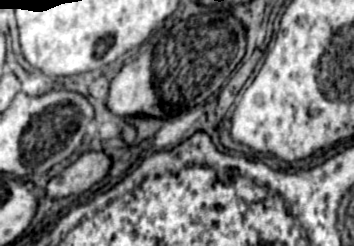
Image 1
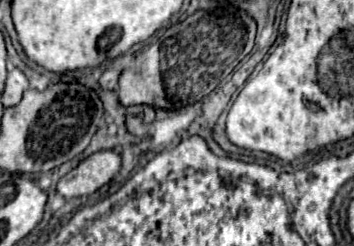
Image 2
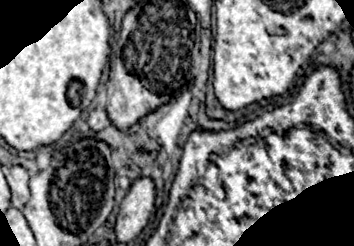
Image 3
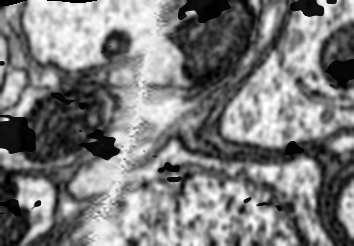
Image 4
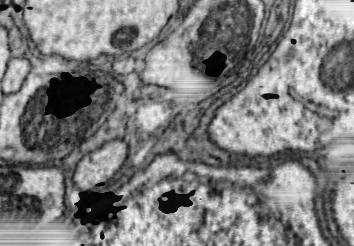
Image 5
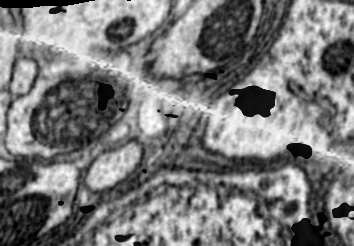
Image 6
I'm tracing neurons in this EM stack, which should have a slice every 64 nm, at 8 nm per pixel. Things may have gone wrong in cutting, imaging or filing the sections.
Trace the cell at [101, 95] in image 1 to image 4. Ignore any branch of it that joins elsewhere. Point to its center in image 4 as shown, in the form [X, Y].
[125, 76]

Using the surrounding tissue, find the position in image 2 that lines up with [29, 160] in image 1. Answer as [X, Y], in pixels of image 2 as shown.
[34, 160]

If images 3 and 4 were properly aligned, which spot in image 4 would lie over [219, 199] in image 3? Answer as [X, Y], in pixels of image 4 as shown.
[169, 202]

